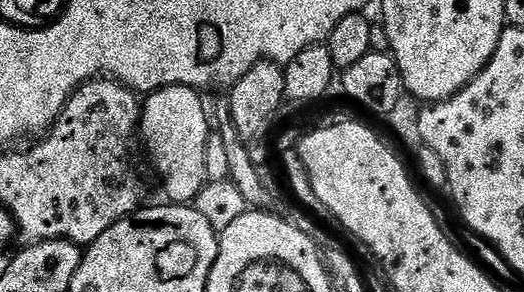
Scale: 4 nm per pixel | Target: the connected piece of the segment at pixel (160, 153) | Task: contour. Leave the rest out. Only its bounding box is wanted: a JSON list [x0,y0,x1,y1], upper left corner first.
[139,86,211,204]

